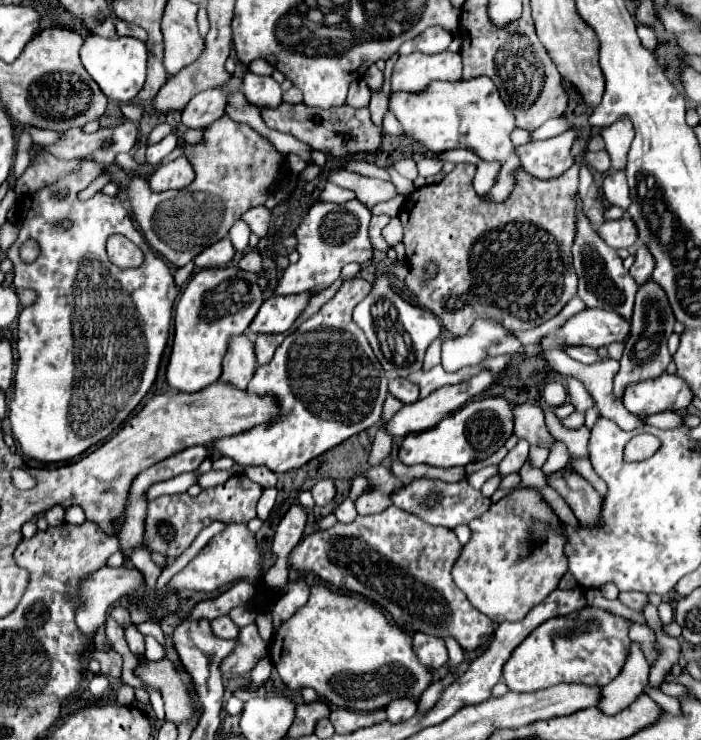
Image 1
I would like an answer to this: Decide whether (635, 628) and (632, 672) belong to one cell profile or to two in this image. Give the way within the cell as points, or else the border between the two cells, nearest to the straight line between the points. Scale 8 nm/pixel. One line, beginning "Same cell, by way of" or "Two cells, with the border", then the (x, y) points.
Two cells, with the border (632, 642), (637, 642), (638, 644), (641, 644), (641, 647), (645, 652), (646, 660), (650, 664)

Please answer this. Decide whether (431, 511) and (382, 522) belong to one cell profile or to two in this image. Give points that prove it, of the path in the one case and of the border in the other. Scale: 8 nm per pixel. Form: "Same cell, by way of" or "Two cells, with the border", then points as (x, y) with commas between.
Two cells, with the border (392, 504), (411, 515), (418, 516), (426, 524), (453, 530)

